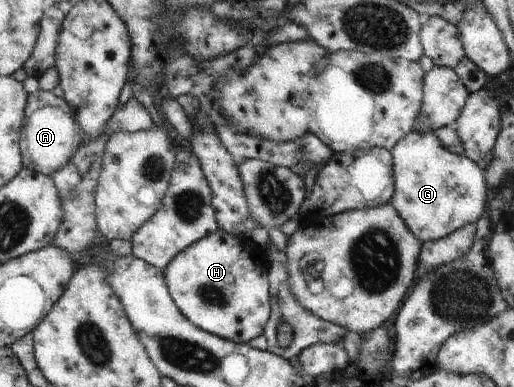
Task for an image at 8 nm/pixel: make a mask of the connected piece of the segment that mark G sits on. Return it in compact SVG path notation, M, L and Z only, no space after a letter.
M420 122L417 128L408 132L389 152L393 162L393 196L389 204L406 224L406 227L417 237L421 243L436 241L449 236L450 232L464 227L464 224L478 224L479 219L488 208L490 190L485 182L484 172L475 166L467 157L457 156L442 146L435 131L430 129L426 122Z

